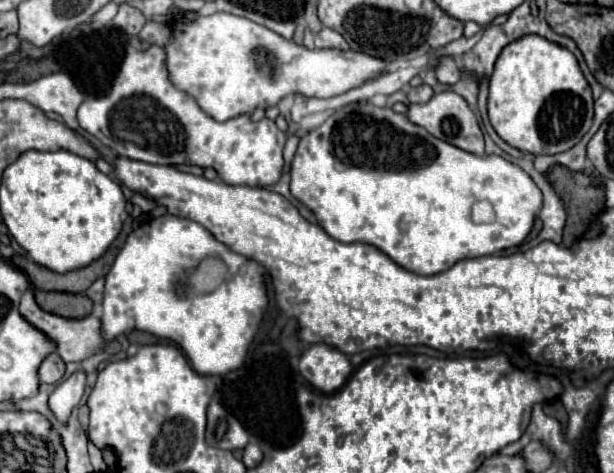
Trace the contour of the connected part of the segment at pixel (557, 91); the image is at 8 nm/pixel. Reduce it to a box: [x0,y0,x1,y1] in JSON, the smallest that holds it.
[488,34,592,156]

